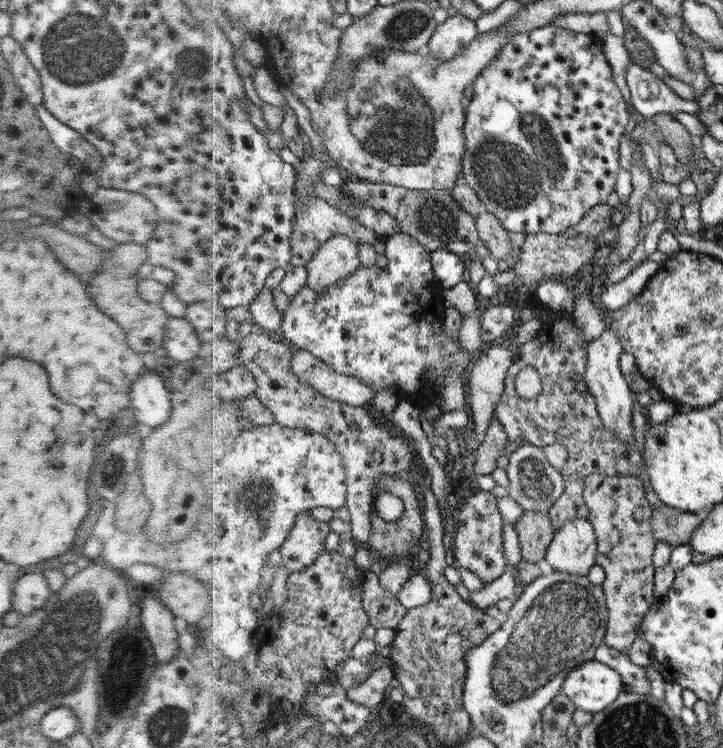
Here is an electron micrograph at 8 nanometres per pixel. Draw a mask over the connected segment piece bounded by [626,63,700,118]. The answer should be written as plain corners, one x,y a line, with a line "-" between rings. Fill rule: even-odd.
636,63
628,67
626,80
633,107
640,112
642,118
653,118
661,113
699,113
696,99
682,99
663,79

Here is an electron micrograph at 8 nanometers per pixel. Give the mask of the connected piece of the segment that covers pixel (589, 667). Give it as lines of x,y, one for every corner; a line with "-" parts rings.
592,660
567,676
564,694
577,709
594,714
615,703
624,686
622,682
610,665

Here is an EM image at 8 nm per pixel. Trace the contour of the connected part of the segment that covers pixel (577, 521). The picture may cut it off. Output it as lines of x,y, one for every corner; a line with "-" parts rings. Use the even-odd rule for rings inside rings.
572,518
560,529
556,529
553,541
548,545
545,559
554,571
574,573
586,577
596,564
596,535
594,525
587,518

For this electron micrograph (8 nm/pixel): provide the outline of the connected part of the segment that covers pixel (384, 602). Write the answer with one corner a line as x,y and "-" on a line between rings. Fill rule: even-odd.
373,571
366,575
363,593
371,624
376,628
398,628
410,609
395,592
382,586
381,575

